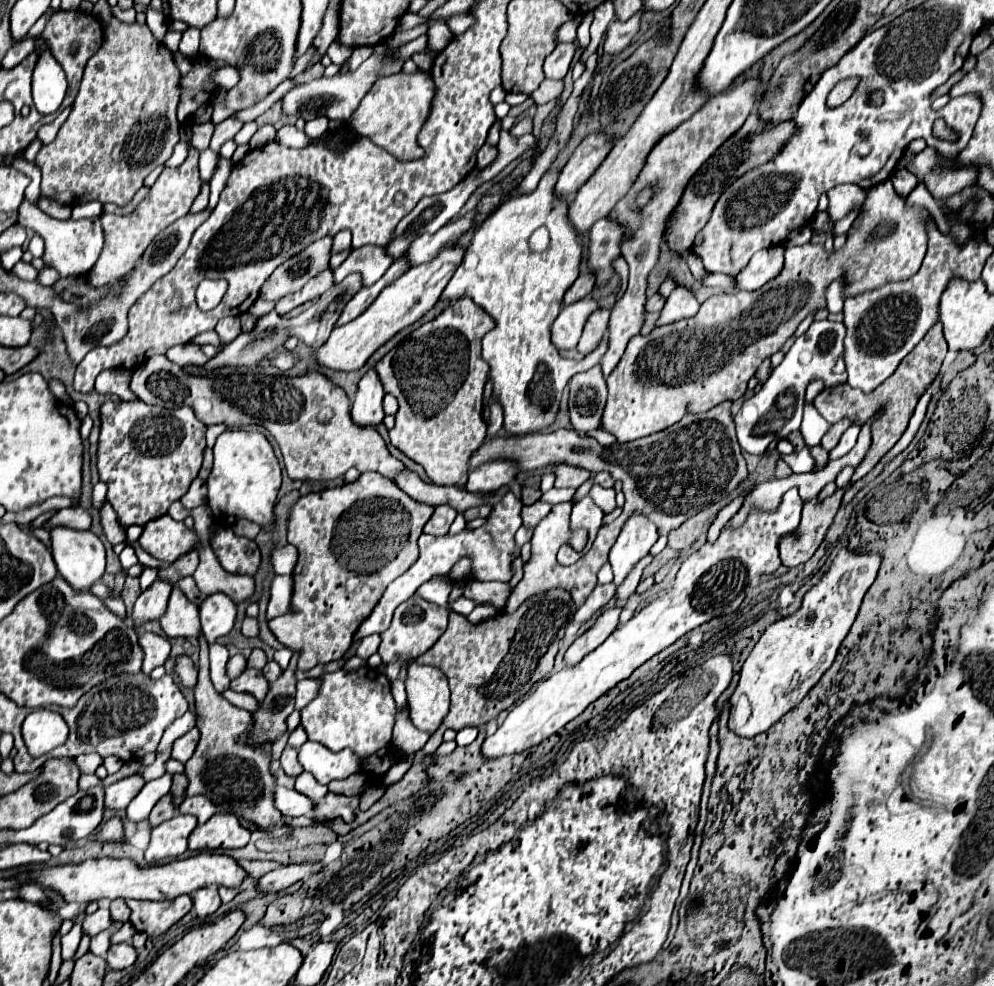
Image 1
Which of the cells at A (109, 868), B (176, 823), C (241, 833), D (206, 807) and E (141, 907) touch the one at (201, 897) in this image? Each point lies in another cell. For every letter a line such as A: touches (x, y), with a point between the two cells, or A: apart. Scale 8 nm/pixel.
A: touches (205, 887)
B: apart
C: apart
D: apart
E: touches (192, 901)

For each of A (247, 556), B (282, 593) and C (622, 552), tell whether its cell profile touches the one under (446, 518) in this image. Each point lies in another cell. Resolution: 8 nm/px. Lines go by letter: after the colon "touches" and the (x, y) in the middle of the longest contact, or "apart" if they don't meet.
A: apart
B: apart
C: apart

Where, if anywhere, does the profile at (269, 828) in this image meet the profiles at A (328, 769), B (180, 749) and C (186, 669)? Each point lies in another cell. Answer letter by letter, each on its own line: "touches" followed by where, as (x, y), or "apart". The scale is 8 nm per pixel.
A: apart
B: touches (197, 743)
C: touches (196, 679)

